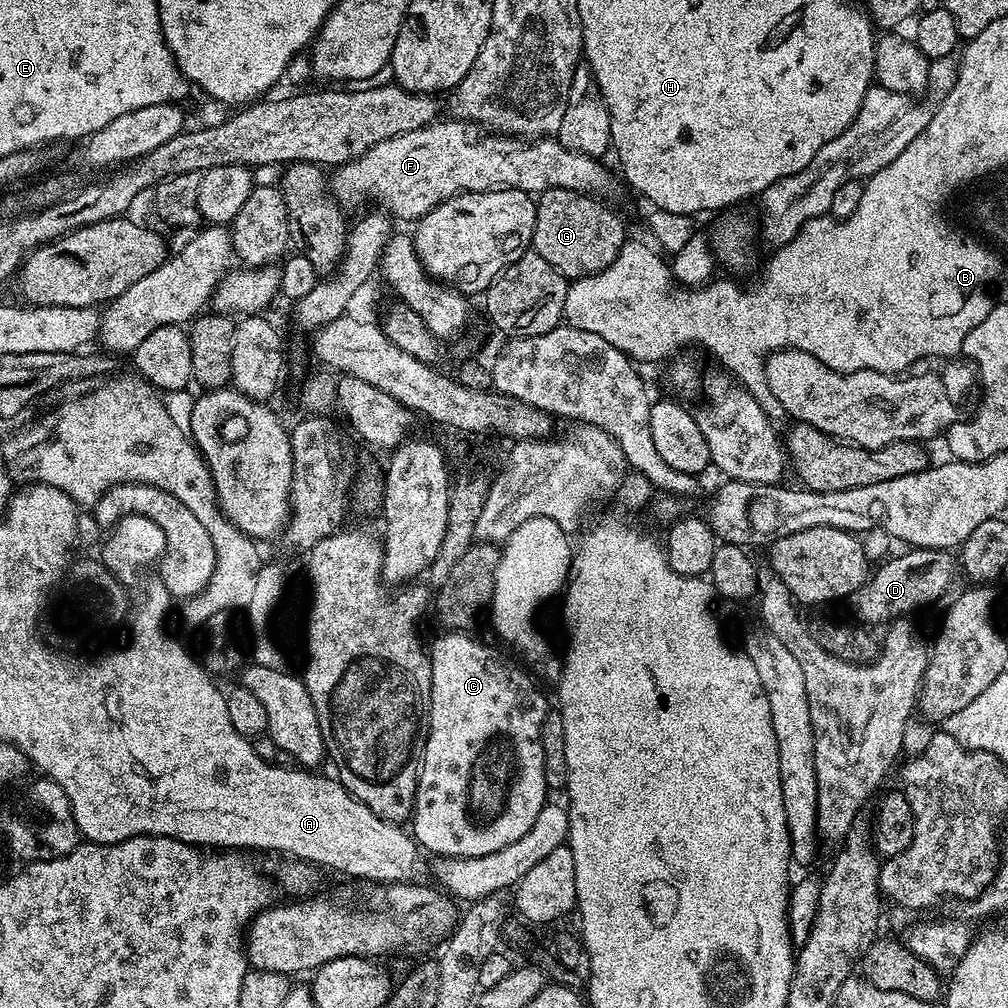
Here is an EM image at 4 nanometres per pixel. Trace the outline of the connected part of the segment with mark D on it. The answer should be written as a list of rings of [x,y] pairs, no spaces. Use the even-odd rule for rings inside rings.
[[[912,548],[904,551],[908,552],[886,561],[877,572],[873,571],[868,577],[868,583],[856,593],[855,619],[861,625],[884,626],[900,617],[911,617],[911,612],[916,612],[919,608],[942,599],[948,591],[953,591],[952,583],[956,580],[956,572],[958,576],[958,560],[951,551],[938,548]]]

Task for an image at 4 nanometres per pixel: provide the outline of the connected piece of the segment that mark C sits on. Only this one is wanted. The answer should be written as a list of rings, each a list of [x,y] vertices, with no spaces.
[[[463,631],[449,632],[447,634],[440,634],[440,637],[437,638],[436,641],[433,642],[432,648],[430,644],[430,659],[432,661],[432,709],[430,710],[430,714],[428,715],[428,741],[426,742],[426,750],[424,751],[424,762],[420,766],[420,781],[418,782],[418,786],[416,787],[416,807],[412,810],[412,819],[410,821],[410,832],[414,837],[417,845],[425,853],[433,852],[431,855],[436,858],[443,858],[445,856],[461,856],[462,858],[478,858],[479,856],[486,856],[488,854],[494,854],[505,848],[506,846],[510,846],[512,842],[518,842],[518,838],[522,838],[524,834],[532,826],[534,826],[534,822],[538,818],[538,814],[541,810],[544,809],[546,801],[549,799],[550,789],[548,787],[548,783],[546,782],[546,774],[544,773],[544,722],[548,718],[548,714],[550,711],[550,705],[548,705],[548,700],[546,697],[540,693],[540,688],[535,684],[534,681],[531,680],[530,677],[527,676],[526,673],[523,672],[522,669],[519,668],[516,664],[511,664],[510,661],[507,660],[504,656],[499,656],[498,653],[495,652],[494,649],[491,648],[488,644],[483,644],[480,640],[471,640],[470,635],[465,634]]]

